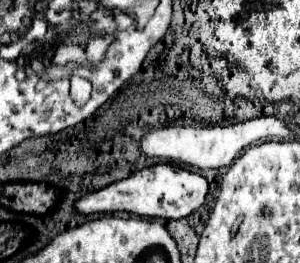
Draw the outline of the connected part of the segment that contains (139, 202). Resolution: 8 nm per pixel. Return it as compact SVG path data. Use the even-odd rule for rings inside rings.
M158 163L152 167L146 167L142 171L132 173L128 179L116 181L100 191L82 195L76 199L74 209L82 215L90 213L114 213L114 211L128 211L144 217L162 217L162 219L182 219L194 213L208 195L208 181L198 175L190 173L178 165L170 163Z

